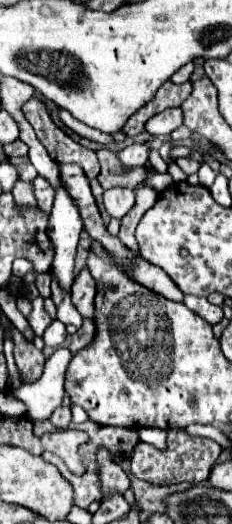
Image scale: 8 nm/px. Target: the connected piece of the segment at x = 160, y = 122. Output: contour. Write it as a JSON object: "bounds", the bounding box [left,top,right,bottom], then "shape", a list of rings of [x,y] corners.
{"bounds":[144,109,182,137],"shape":[[[168,109],[168,111],[162,111],[154,117],[150,117],[144,127],[146,127],[146,133],[158,137],[158,135],[172,133],[180,125],[182,125],[182,109]]]}

